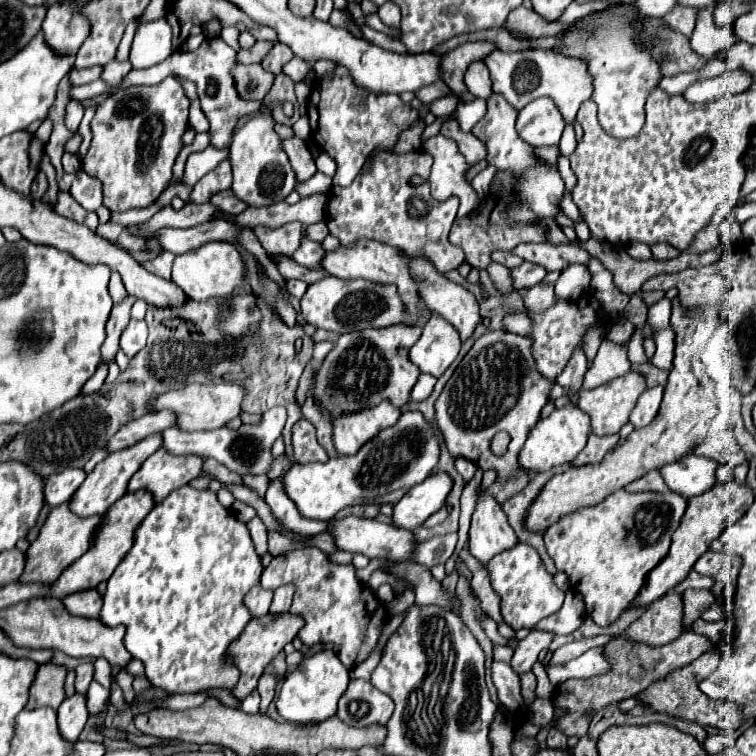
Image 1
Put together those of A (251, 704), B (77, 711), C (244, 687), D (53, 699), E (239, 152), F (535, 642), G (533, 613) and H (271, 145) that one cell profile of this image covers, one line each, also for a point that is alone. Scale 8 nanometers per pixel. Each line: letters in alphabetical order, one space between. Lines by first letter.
A
B
C
D
E H
F
G

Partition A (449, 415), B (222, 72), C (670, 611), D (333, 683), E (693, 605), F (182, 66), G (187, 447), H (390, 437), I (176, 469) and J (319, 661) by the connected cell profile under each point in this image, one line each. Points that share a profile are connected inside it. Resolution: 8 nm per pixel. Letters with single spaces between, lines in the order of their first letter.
A
B F
C
D J
E
G
H
I

